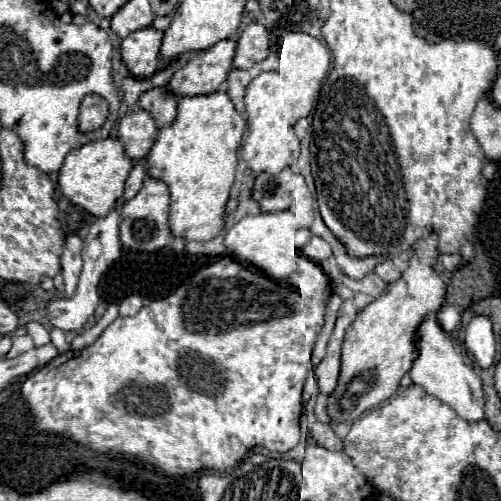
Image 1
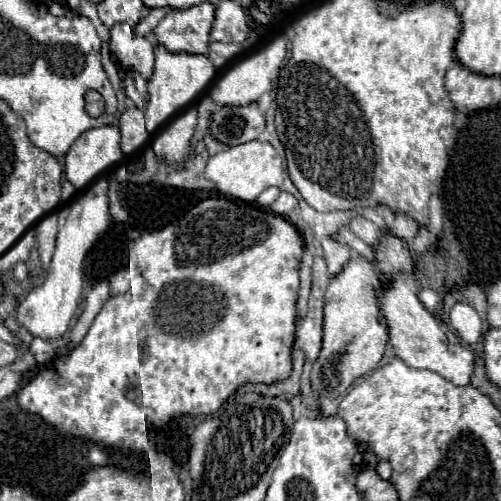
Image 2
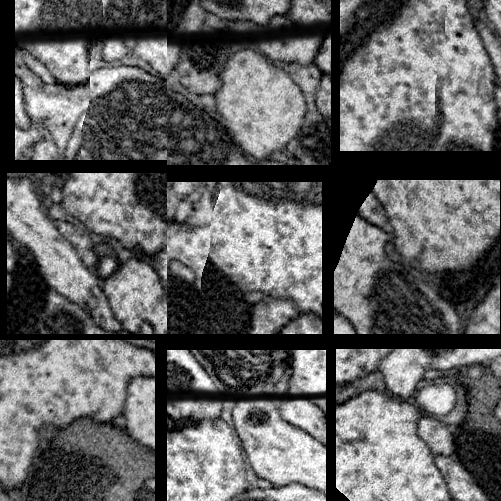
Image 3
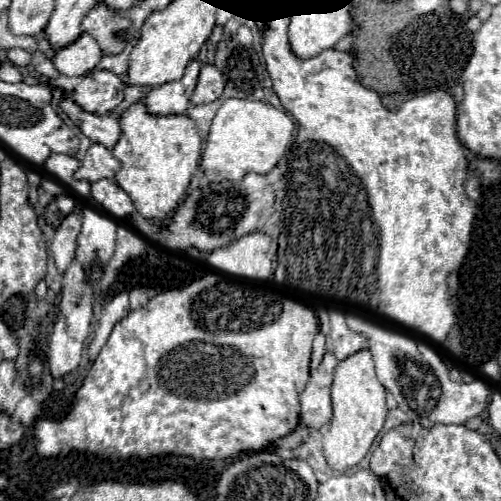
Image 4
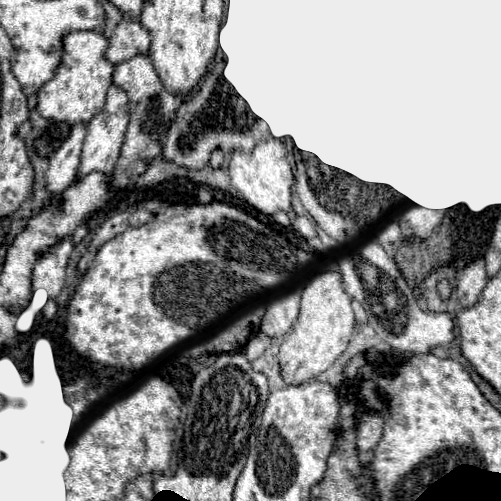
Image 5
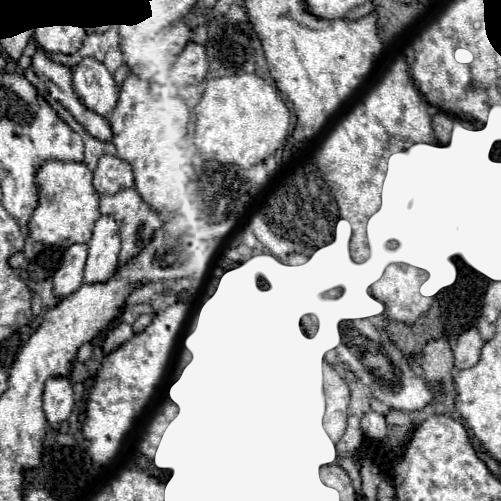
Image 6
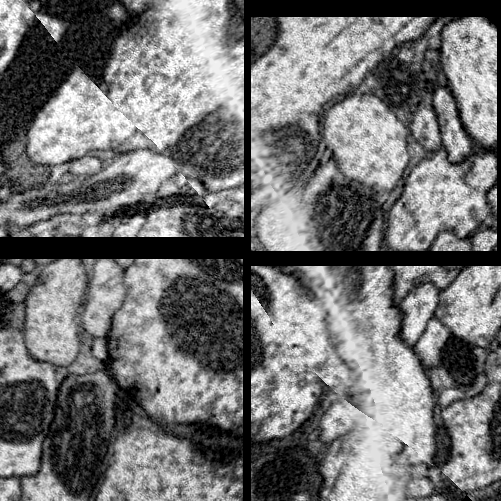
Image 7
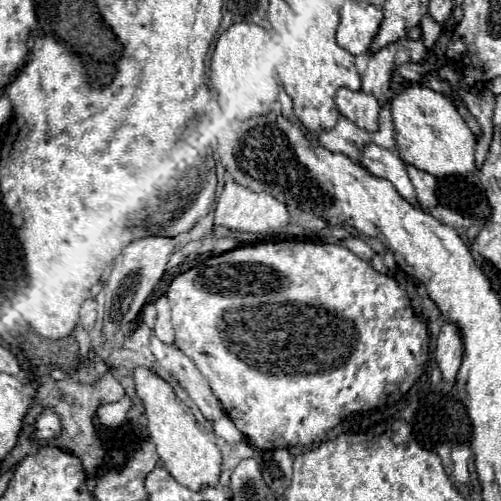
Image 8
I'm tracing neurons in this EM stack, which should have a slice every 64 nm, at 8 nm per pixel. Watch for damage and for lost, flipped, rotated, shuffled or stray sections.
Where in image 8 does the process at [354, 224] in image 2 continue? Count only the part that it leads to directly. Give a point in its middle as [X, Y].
[87, 313]

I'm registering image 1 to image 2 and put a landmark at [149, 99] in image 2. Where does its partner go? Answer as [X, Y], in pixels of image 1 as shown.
[160, 142]

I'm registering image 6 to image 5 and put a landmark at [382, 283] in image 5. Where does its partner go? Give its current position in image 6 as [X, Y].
[377, 352]

